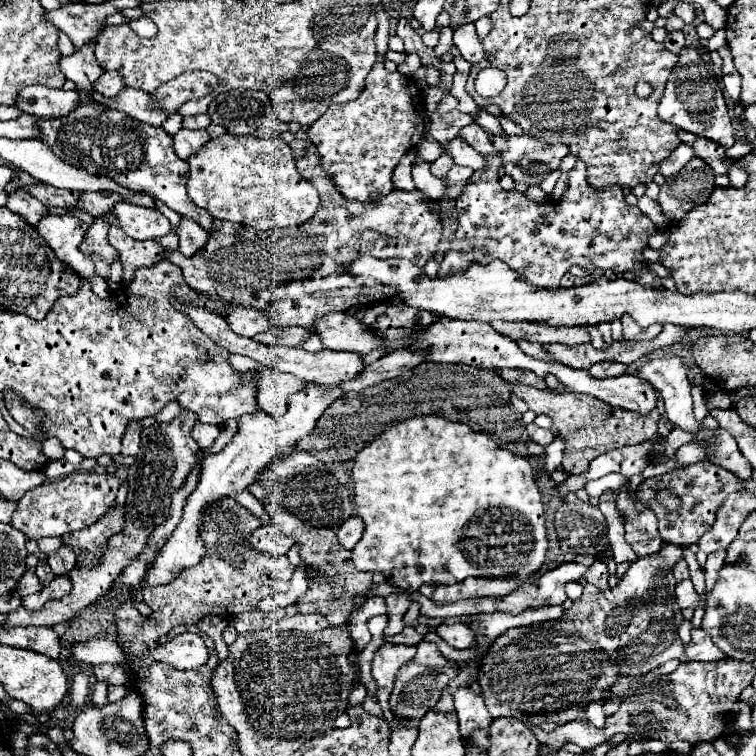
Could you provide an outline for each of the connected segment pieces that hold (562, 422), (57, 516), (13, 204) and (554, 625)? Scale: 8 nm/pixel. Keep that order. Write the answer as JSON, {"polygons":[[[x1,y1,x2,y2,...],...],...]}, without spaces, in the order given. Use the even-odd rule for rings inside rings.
{"polygons":[[[522,383,510,385,510,393,526,401,526,405,534,413,538,415,544,413,552,417,558,433,566,441,562,467,569,474,581,474,587,471,590,462,594,461,594,457,598,457,598,453,606,453,608,449,618,449,626,445,644,443,658,437,658,419,660,419,658,409,650,411,648,415,640,415,640,413,630,413,626,409,614,409,606,405,604,401,598,401,584,393,552,393,552,391,542,391,538,387,522,385]],[[72,473,66,479,44,483,36,489,30,489,16,503,18,507,10,519,10,525,22,531,28,539,54,537,86,529,114,505,120,483,120,477,110,473]],[[16,189,16,191,8,197,6,207,8,207,12,213,22,215,30,225,36,225,42,217,48,215,48,209,46,209,38,199,34,199,32,195,28,195,28,193,22,191,22,189]],[[666,545,660,553,634,561,614,589,602,591,594,585,584,585,582,597,574,601,560,619,516,627,502,633,482,655,478,669,478,685,482,687,482,697,490,715,494,719,514,717,530,723,532,727,538,727,544,721,564,725,578,717,568,715,568,709,584,709,592,701,610,699,608,693,618,677,640,677,670,659,678,659,682,655,678,625,684,617,674,601,674,587,678,581,670,575,678,559,682,559,682,549,678,545]]]}

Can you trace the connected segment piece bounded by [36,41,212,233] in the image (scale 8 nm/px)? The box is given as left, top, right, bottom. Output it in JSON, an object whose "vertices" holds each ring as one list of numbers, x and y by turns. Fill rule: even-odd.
{"vertices":[[94,41,76,47,72,55,60,57,60,69,62,73,78,85,78,93,82,93,82,105,74,109,74,113,68,113,64,117,56,119,38,119,36,127,40,129,40,141,46,141,50,151,60,157,62,161,70,165,78,165,86,169,92,175,98,177,110,177,118,185,130,189,130,191,142,191,150,197,156,197,164,201,170,209,176,213,182,213,190,219,194,219,198,225,206,227,206,231,212,231,212,217,198,209,188,193,188,163,182,161,172,147,172,137,162,131,162,127,152,127,142,121,136,121,128,117,122,111,106,109,104,105,98,105,92,99,94,93,94,81,104,73,94,57]]}

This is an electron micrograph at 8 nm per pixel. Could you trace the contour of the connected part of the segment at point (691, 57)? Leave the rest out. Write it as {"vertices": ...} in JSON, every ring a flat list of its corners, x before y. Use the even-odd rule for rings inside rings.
{"vertices":[[684,47,680,51,678,65,668,77,664,95,658,105,658,117,670,125,676,125,682,131,690,131,698,137,706,137,724,147,732,147,736,141,734,125,728,115,728,105,724,101,720,81,722,77,714,71,714,63,708,53,702,53,694,47]]}

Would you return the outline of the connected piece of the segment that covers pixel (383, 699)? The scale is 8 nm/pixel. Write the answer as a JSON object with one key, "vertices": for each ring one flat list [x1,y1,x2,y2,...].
{"vertices":[[382,643,378,647,378,651,374,653,372,659,372,675,378,683,378,703,384,711,384,721,388,725,398,725,398,723,406,723,406,725,418,725,418,721,398,721,388,705,388,697,390,691,394,687,394,673,398,673,398,669,410,661,410,657,414,657,414,645,392,645,392,643]]}

